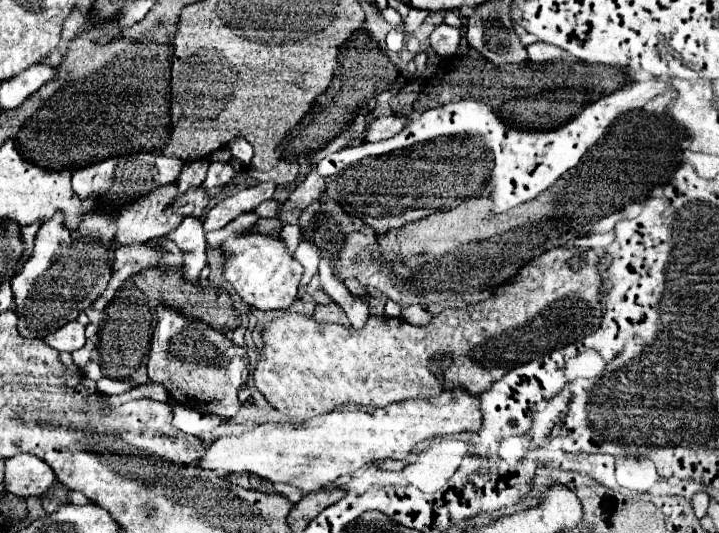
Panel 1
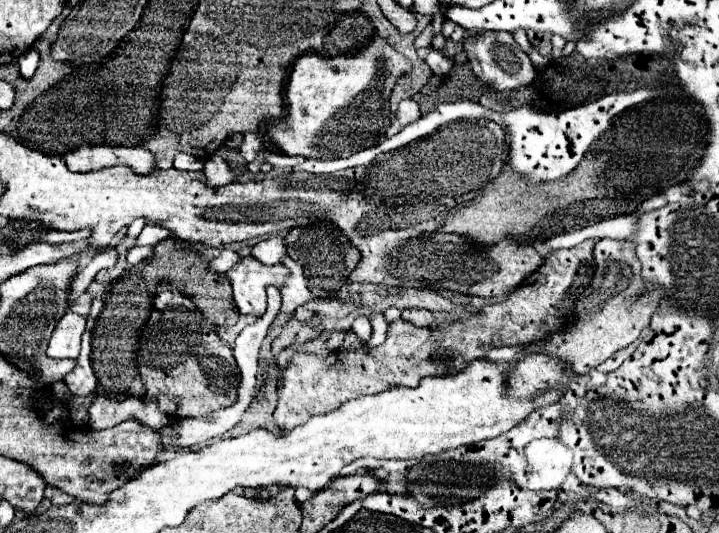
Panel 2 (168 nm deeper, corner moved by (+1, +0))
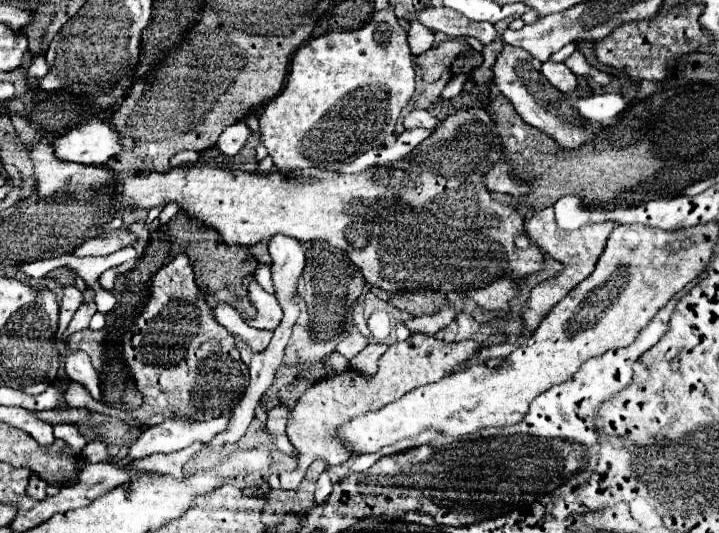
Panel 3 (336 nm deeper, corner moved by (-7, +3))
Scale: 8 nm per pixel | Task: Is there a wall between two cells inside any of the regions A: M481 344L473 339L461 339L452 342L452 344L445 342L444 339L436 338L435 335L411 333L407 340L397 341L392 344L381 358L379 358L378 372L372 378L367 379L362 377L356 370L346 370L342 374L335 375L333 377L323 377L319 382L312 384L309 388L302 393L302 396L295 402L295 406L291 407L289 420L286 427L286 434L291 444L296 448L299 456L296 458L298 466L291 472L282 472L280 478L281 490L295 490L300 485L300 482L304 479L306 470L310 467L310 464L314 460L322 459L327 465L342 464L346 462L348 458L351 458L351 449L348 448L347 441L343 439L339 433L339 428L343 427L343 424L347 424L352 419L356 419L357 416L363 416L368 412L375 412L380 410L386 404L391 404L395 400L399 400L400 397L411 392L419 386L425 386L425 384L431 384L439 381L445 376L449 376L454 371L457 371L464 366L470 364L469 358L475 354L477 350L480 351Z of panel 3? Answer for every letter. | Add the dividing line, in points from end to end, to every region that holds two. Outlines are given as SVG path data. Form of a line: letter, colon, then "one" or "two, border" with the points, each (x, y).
A: one

